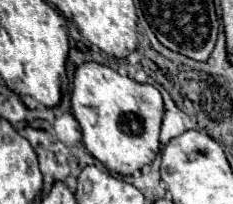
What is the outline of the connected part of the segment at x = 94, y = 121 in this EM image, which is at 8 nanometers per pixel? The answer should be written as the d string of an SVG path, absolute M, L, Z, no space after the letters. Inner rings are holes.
M83 63L75 71L71 107L83 133L83 145L109 171L131 175L143 165L153 163L161 147L159 129L165 113L163 97L153 85L141 85L129 77L121 77L117 71L99 63Z

